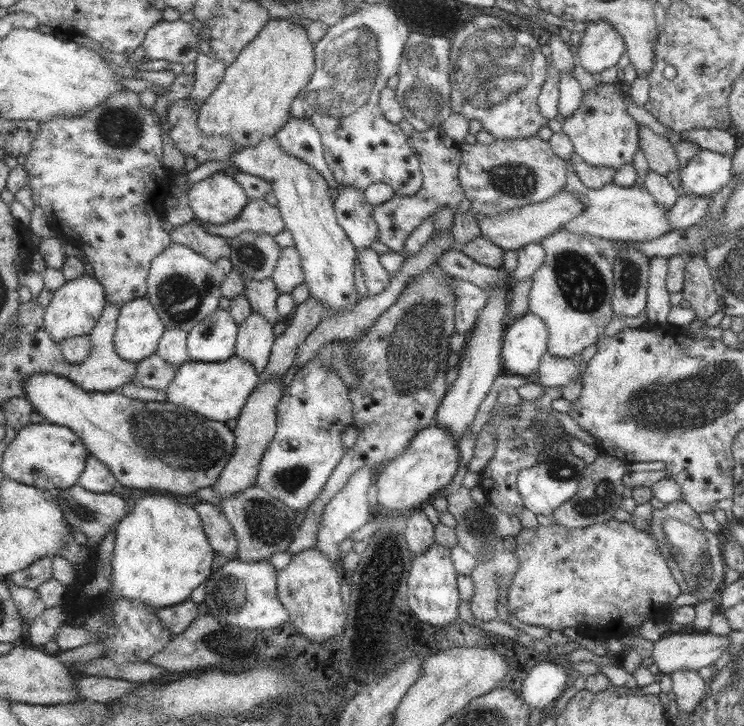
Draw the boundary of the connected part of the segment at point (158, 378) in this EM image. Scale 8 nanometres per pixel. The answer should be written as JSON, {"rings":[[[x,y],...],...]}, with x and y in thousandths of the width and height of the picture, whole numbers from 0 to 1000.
{"rings":[[[206,486],[187,499],[180,526],[187,528],[191,533],[222,539],[222,534],[231,528],[238,506]]]}

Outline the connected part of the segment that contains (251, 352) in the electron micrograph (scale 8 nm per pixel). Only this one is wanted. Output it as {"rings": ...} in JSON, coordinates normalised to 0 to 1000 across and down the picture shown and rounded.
{"rings":[[[340,427],[327,444],[320,445],[315,490],[332,494],[347,514],[358,506],[370,467],[366,448],[351,431]]]}

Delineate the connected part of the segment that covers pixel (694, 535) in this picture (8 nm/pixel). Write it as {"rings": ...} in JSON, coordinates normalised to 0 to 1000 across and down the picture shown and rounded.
{"rings":[[[918,690],[901,691],[874,708],[870,736],[884,749],[884,758],[899,777],[901,789],[918,818],[931,818],[948,828],[957,825],[968,813],[977,780],[972,774],[972,752],[966,736],[956,734],[944,725],[938,707]]]}

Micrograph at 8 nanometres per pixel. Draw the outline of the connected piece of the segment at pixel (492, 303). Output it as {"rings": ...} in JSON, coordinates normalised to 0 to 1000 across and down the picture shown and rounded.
{"rings":[[[660,393],[651,397],[653,415],[649,424],[644,426],[641,442],[637,444],[636,453],[629,457],[624,479],[618,486],[616,499],[614,519],[609,523],[605,533],[601,533],[601,543],[590,554],[589,574],[585,585],[598,590],[609,609],[616,609],[622,601],[625,590],[632,587],[644,558],[656,543],[663,523],[669,515],[675,514],[672,479],[675,463],[677,461],[677,433],[683,423],[683,412],[679,399],[671,393]]]}

